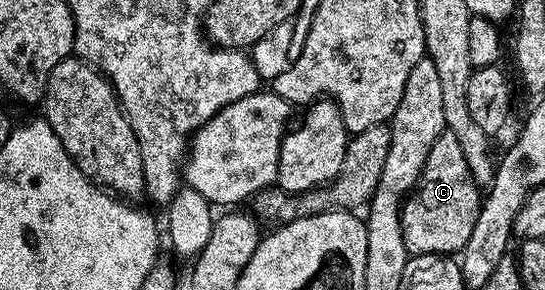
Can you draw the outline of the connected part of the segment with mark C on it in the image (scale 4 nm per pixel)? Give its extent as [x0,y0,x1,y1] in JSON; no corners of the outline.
[402,129,480,255]

